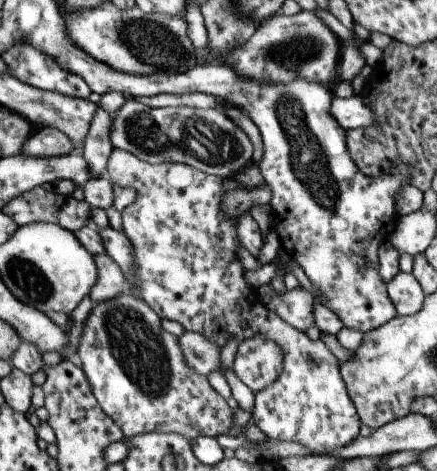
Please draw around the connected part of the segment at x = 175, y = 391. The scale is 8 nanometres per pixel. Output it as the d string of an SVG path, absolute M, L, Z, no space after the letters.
M130 291L116 298L102 300L90 311L82 327L82 337L74 358L89 382L90 390L100 408L123 432L126 439L149 432L176 433L190 442L199 436L228 434L235 426L233 412L208 382L206 376L191 369L179 345L179 337L162 328L162 319L138 296Z

